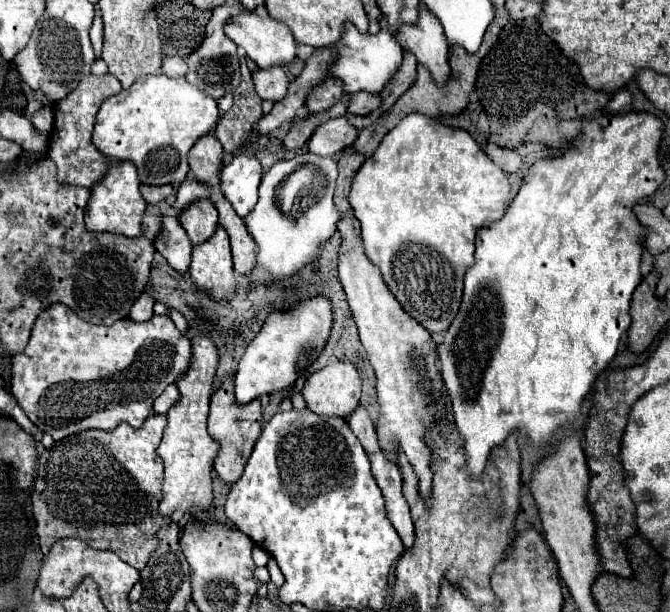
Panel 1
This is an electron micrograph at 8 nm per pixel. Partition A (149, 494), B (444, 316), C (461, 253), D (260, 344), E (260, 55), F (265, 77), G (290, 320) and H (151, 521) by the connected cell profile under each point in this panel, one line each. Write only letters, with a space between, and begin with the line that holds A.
A H
B C
D G
E
F

